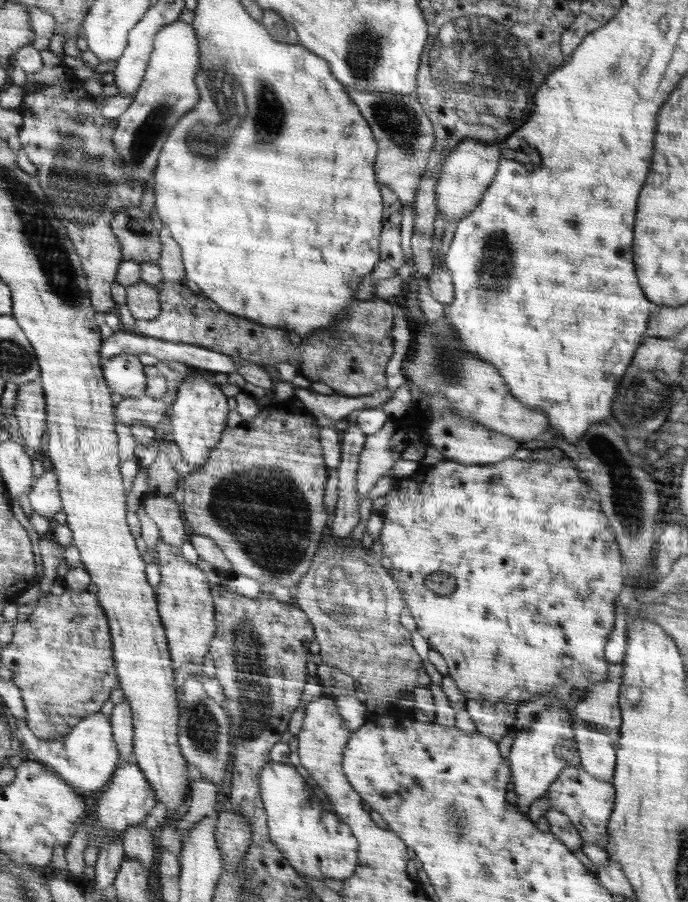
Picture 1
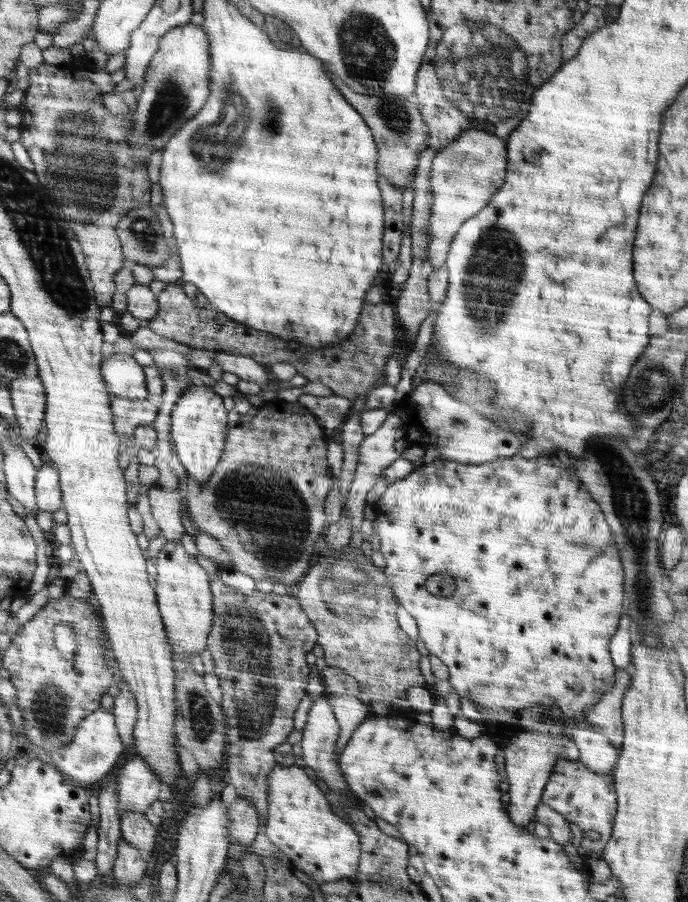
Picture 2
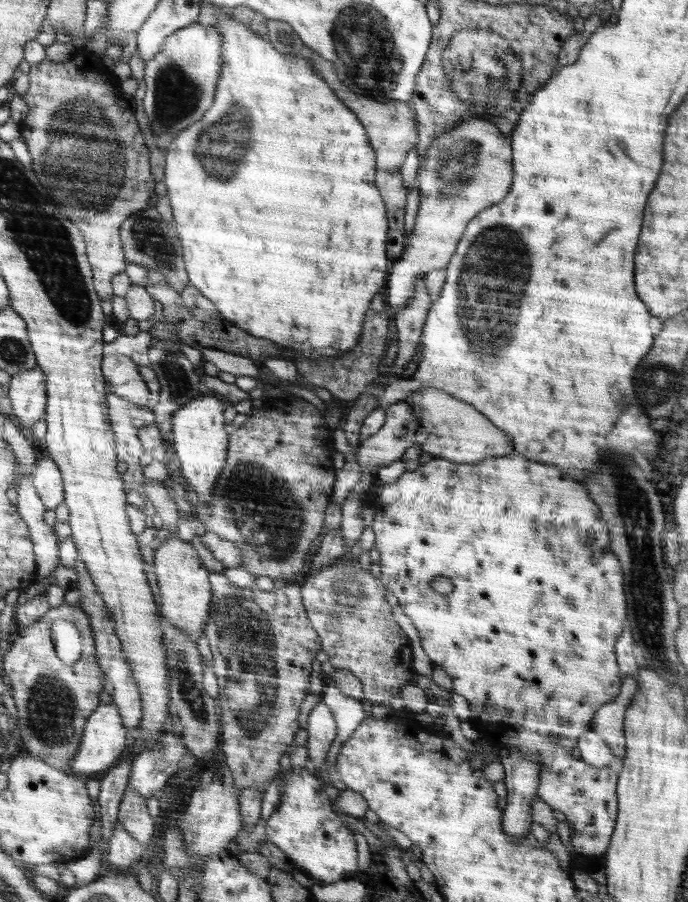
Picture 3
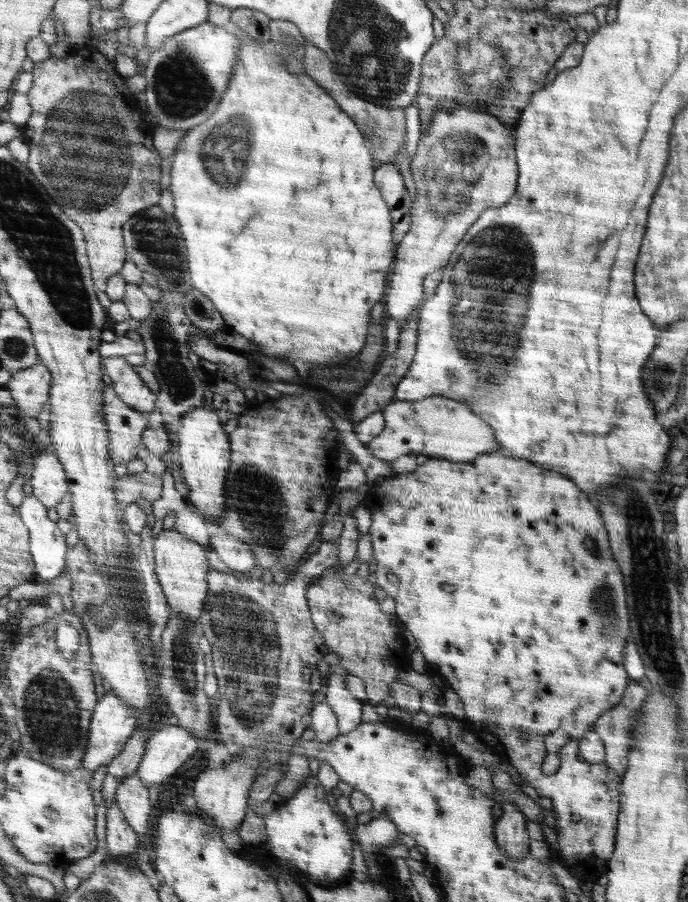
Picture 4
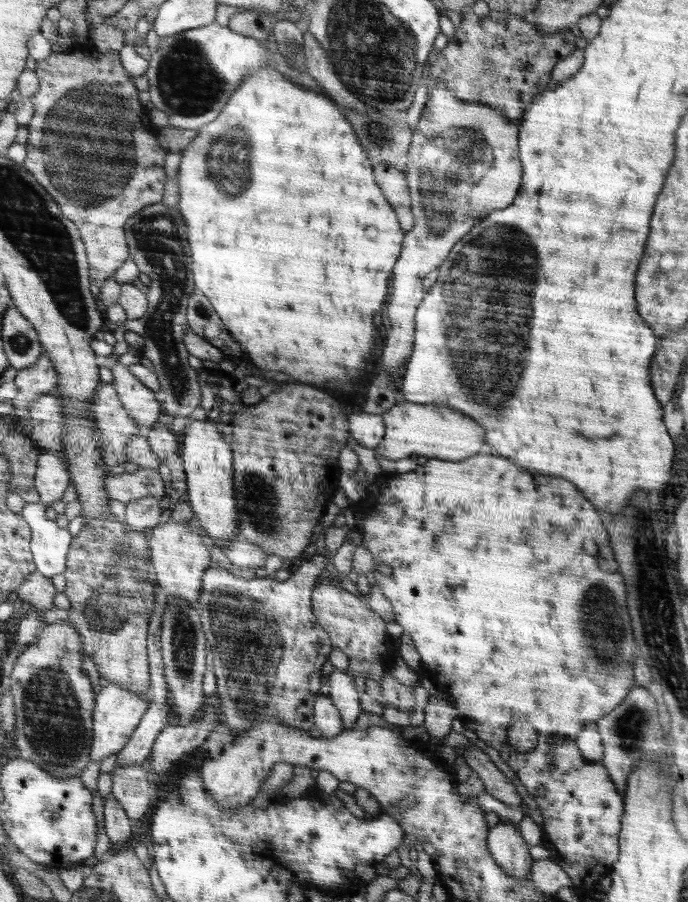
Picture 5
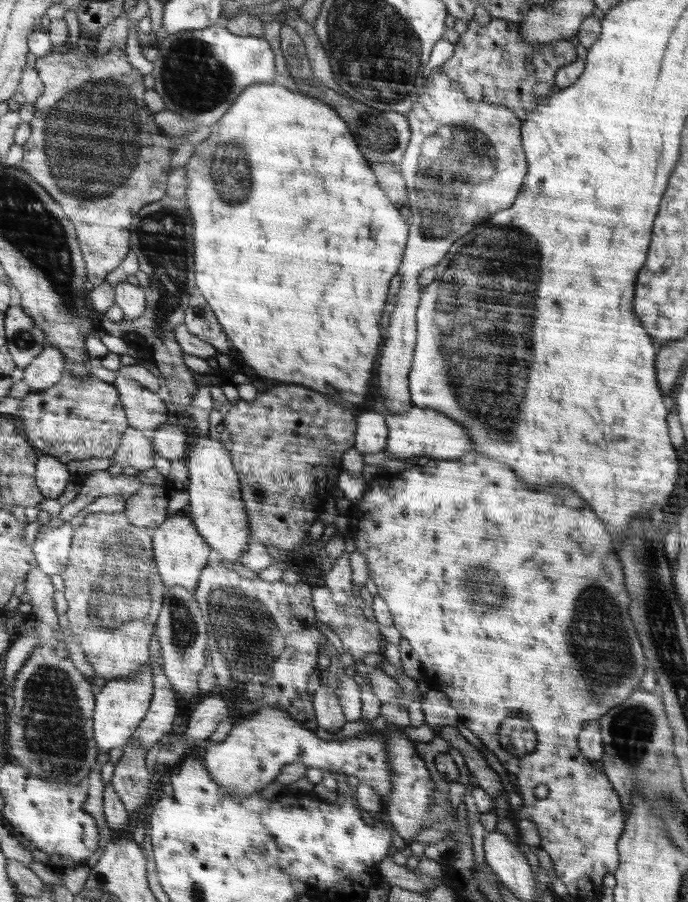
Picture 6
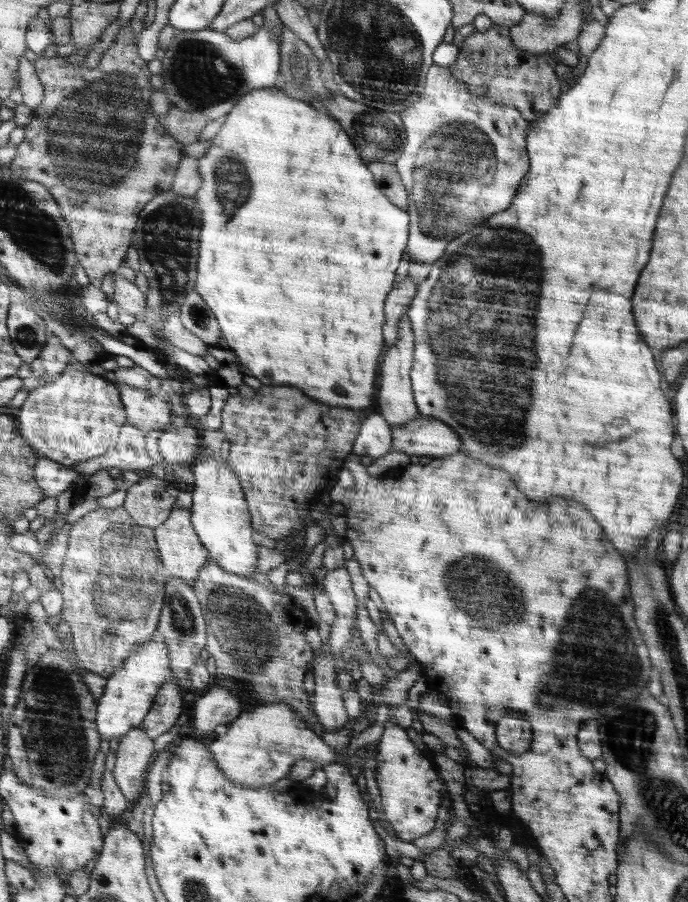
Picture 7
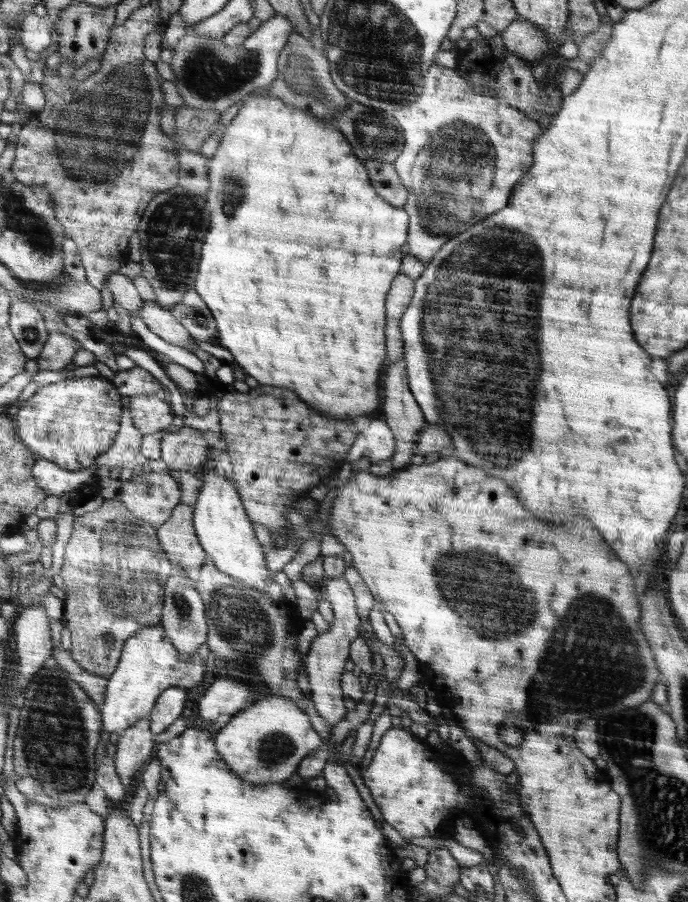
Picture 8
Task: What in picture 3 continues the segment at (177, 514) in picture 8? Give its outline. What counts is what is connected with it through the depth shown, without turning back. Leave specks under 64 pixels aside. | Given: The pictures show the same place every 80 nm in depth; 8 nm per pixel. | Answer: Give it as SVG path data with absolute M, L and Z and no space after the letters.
M169 535L154 550L153 562L159 588L160 612L164 614L166 626L179 628L193 641L198 641L200 636L204 635L208 612L212 612L210 604L212 590L208 584L208 570L204 568L194 546L186 544L178 536Z

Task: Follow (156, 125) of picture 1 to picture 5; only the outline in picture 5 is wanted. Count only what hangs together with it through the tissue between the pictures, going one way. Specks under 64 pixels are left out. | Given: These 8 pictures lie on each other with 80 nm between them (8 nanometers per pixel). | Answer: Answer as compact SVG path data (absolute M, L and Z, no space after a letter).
M216 22L160 38L158 49L151 52L148 61L148 92L155 108L167 114L172 127L188 130L211 123L249 72L268 67L260 41Z

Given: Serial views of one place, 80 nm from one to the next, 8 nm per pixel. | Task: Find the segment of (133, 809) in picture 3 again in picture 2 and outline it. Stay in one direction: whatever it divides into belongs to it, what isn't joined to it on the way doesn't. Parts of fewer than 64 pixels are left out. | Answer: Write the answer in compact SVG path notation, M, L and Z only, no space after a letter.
M126 813L121 816L119 823L121 824L121 837L128 844L134 845L147 859L154 848L156 828L150 824L146 813Z

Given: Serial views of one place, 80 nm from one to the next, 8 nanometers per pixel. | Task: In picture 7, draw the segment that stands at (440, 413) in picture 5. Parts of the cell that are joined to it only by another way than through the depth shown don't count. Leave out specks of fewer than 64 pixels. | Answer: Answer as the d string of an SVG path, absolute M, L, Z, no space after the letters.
M419 414L404 426L391 426L392 451L408 456L445 457L460 453L456 432L431 416Z

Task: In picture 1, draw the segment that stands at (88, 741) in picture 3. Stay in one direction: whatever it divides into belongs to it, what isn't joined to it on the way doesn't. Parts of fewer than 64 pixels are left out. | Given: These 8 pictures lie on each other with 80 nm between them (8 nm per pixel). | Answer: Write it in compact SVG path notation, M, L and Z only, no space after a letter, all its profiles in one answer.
M96 713L84 717L83 721L71 730L70 735L56 741L38 739L24 722L15 720L15 717L14 725L22 736L21 742L34 754L38 762L54 770L60 778L81 793L99 794L100 788L107 784L120 766L119 745L114 740L114 728L104 714Z

